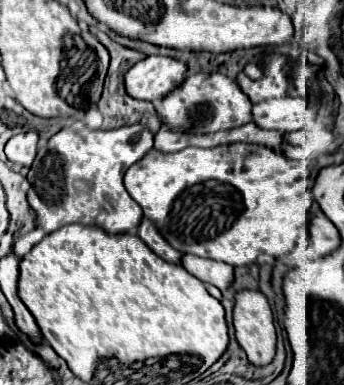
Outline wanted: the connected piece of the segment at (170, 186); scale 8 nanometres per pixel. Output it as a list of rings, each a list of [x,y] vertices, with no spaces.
[[[231,143],[213,149],[187,147],[173,155],[151,149],[141,161],[127,169],[125,187],[173,249],[241,267],[255,263],[261,253],[281,257],[295,247],[299,233],[305,229],[313,179],[301,161],[287,159],[263,145]]]

